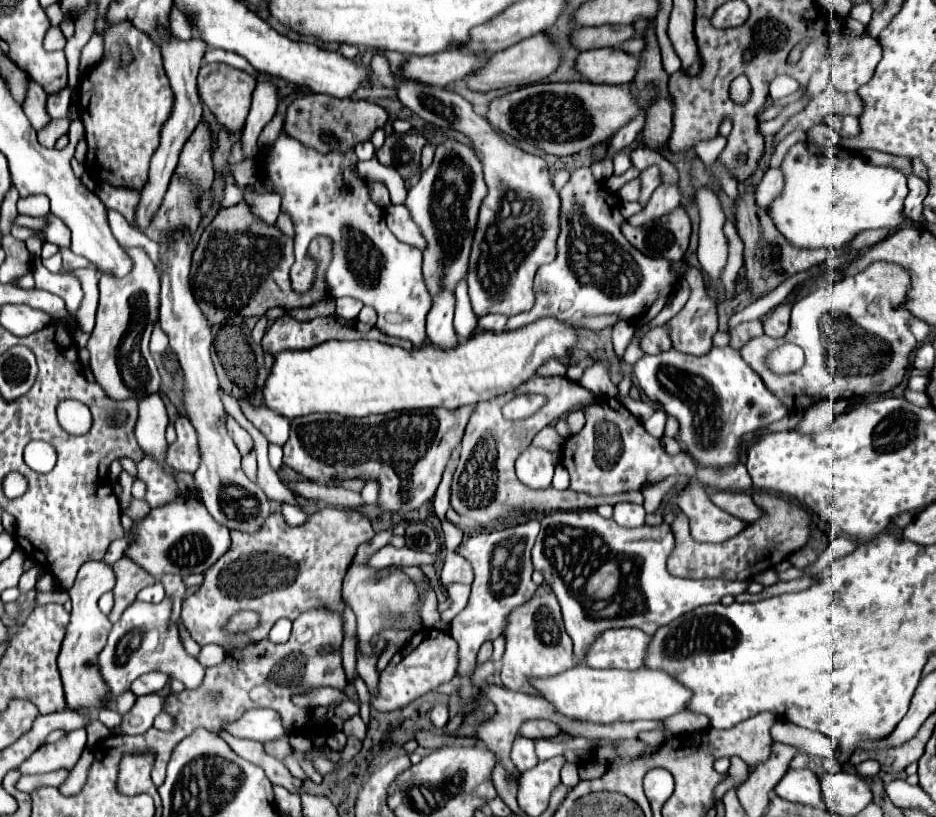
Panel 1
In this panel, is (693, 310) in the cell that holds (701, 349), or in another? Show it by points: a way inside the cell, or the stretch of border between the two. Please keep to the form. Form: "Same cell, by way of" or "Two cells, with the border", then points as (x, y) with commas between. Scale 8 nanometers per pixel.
Same cell, by way of (686, 328)

